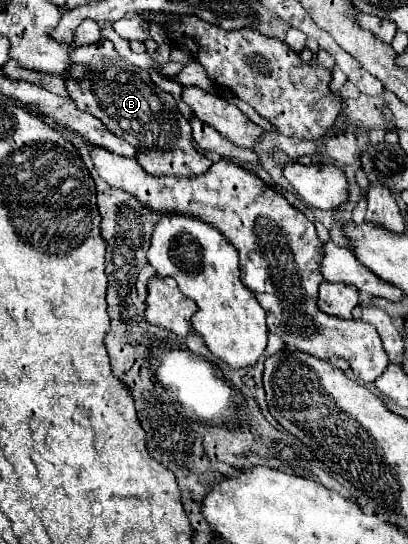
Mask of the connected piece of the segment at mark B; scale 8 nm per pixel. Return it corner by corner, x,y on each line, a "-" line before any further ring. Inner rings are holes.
107,38
97,44
79,46
71,52
71,60
87,66
85,80
75,84
67,80
67,90
83,112
97,116
115,136
127,140
137,148
137,162
151,176
203,176
211,160
193,148
191,126
177,108
171,94
161,90
149,76
147,70
133,66
131,62
119,58
117,50

